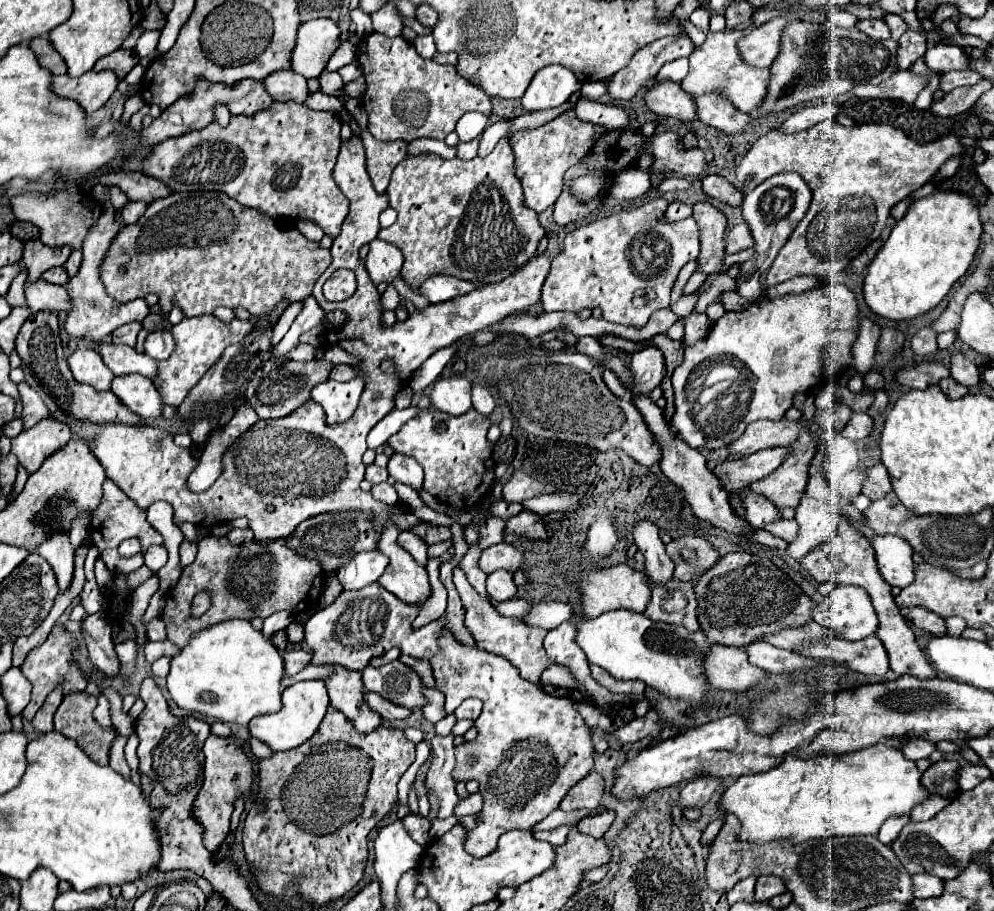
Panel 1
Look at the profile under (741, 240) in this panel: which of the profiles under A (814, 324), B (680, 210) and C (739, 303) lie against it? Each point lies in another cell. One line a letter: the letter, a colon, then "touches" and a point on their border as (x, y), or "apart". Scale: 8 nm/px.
A: apart
B: apart
C: apart

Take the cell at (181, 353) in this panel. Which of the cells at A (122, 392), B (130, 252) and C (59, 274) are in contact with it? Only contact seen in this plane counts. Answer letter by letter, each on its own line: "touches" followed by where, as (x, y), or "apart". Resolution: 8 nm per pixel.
A: touches (159, 391)
B: touches (199, 315)
C: apart

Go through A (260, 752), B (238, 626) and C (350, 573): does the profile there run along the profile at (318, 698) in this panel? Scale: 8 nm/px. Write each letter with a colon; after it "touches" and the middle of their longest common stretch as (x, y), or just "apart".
A: touches (263, 743)
B: touches (269, 713)
C: apart

